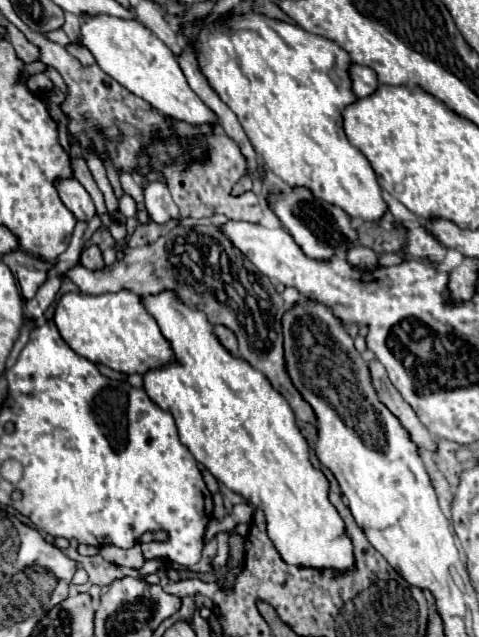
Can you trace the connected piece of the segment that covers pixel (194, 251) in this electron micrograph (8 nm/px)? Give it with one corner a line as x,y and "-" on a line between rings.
176,226
168,234
160,236
154,244
144,248
126,248
122,260
104,266
100,270
88,270
74,264
62,274
72,280
82,294
104,294
130,290
138,296
156,294
162,290
174,290
182,302
190,308
206,312
210,324
228,326
240,346
240,358
260,370
292,406
298,420
314,424
314,412
310,404
302,400
294,390
284,370
284,348
282,348
282,314
286,312
284,300
266,278
238,248
216,226

